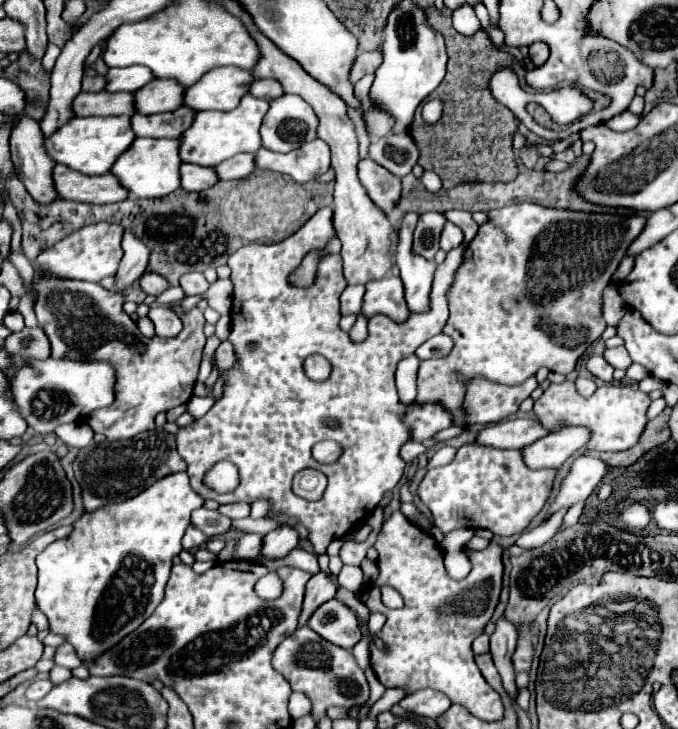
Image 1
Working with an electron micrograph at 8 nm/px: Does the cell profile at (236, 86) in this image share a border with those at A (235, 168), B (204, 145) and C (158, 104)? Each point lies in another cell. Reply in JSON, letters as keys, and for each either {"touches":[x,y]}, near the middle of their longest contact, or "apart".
{"A":"apart","B":{"touches":[223,110]},"C":{"touches":[182,96]}}

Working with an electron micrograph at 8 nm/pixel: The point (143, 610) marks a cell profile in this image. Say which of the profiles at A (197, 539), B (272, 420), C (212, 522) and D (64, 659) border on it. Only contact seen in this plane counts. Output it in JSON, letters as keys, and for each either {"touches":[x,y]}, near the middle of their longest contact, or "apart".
{"A":{"touches":[183,536]},"B":{"touches":[192,486]},"C":{"touches":[192,513]},"D":{"touches":[75,650]}}

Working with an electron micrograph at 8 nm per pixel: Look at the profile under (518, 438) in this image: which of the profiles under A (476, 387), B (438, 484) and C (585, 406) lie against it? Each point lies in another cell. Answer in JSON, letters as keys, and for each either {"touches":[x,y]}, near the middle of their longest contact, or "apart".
{"A":{"touches":[499,421]},"B":{"touches":[496,448]},"C":{"touches":[540,423]}}

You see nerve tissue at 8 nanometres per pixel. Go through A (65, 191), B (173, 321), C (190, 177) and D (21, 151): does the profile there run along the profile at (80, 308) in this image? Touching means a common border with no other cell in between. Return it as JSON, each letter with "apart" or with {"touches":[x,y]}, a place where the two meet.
{"A":"apart","B":{"touches":[181,325]},"C":"apart","D":"apart"}

